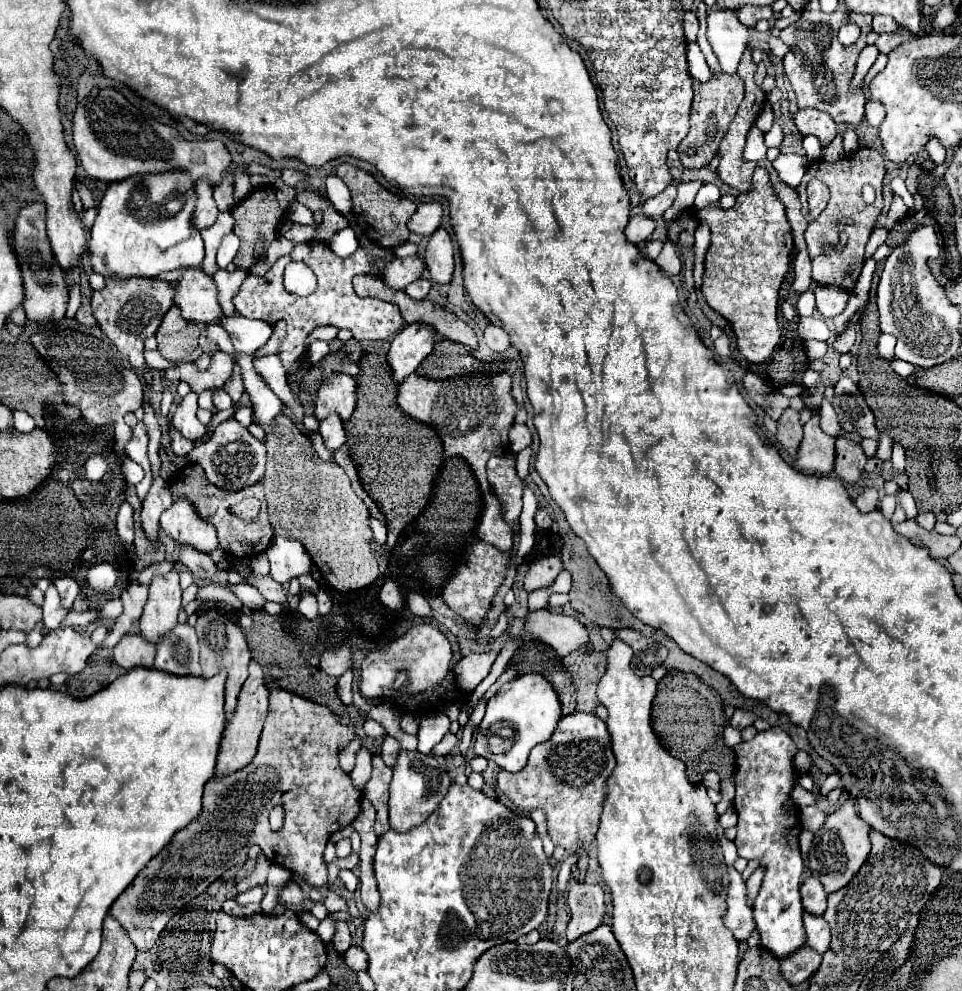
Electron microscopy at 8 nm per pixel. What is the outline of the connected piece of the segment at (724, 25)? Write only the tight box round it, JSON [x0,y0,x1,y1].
[708,9,750,73]

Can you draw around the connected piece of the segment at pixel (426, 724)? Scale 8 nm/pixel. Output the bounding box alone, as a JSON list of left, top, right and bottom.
[417,713,450,753]

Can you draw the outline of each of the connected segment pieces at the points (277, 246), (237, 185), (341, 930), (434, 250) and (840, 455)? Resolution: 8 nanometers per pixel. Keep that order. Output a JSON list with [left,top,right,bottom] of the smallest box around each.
[[252,235,296,275],[234,165,252,201],[332,921,352,953],[424,227,454,285],[834,437,866,485]]

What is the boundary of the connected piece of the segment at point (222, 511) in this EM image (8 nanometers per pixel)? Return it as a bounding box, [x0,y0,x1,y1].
[170,463,274,557]

